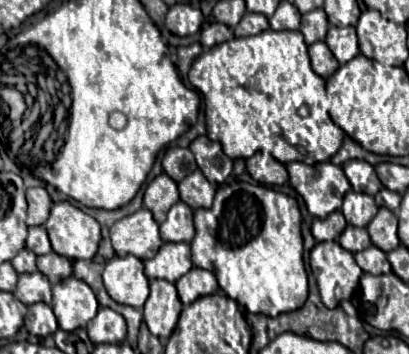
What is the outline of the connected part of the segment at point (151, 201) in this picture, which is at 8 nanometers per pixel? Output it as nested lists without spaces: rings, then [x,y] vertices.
[[[158,175],[144,191],[144,207],[152,211],[154,219],[162,223],[166,219],[168,209],[178,201],[178,187],[176,183],[166,175]]]

